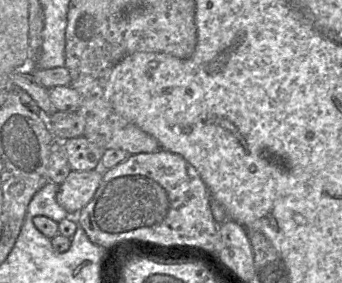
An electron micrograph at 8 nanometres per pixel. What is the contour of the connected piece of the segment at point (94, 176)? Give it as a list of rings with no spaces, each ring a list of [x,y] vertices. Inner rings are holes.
[[[72,170],[60,184],[57,202],[70,215],[77,214],[94,197],[103,178],[103,170]]]

